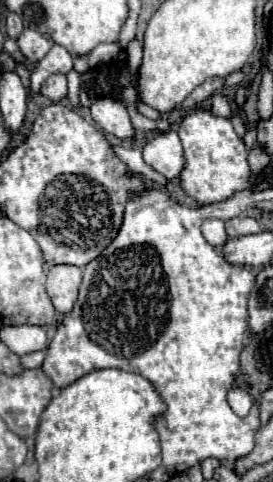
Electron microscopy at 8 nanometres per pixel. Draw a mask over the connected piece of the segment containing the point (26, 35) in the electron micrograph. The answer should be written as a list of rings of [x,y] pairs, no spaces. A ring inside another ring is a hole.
[[[24,29],[20,33],[20,37],[16,39],[16,43],[18,43],[22,55],[30,61],[42,59],[46,55],[46,51],[50,51],[50,47],[54,45],[46,37],[42,37],[42,35],[38,35],[36,31],[30,31],[30,29]]]

